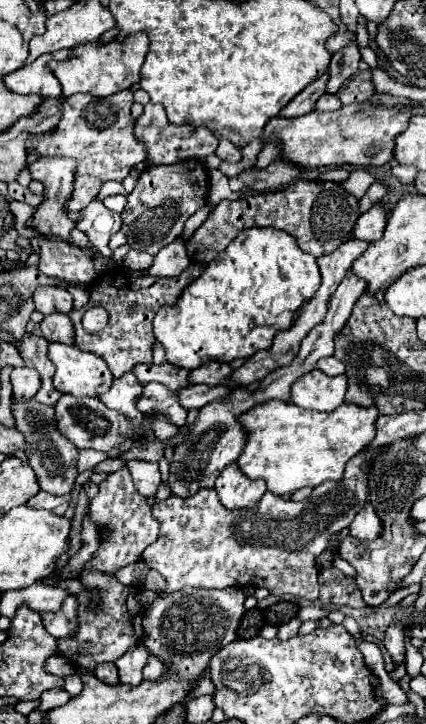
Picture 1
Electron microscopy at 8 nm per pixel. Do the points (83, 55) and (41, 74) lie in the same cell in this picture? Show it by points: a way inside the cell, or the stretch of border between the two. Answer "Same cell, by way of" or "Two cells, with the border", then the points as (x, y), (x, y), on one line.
Two cells, with the border (62, 94), (62, 85), (57, 77), (55, 77), (55, 74), (52, 74), (48, 64), (54, 60), (63, 62), (70, 59), (73, 56), (72, 49)

